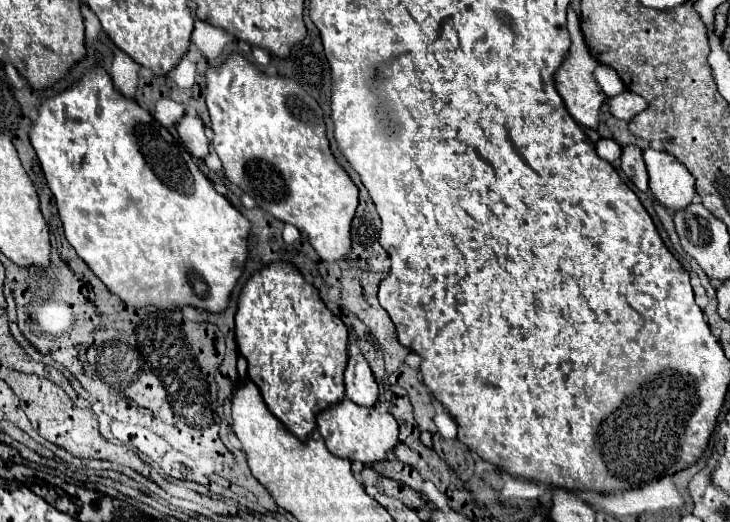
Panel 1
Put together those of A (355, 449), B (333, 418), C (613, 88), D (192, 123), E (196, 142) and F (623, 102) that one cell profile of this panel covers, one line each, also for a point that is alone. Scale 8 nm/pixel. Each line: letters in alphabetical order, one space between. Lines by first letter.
A B
C
D E
F

